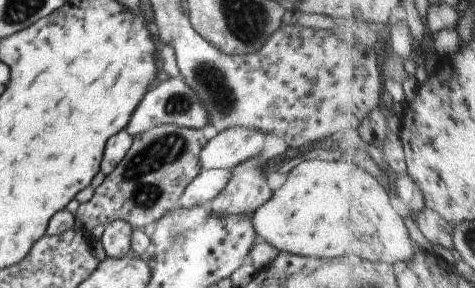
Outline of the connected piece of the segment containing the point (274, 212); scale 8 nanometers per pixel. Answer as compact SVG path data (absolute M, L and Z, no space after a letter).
M322 156L315 159L307 159L302 163L299 163L293 170L290 170L284 184L274 190L274 194L268 199L268 202L261 204L254 213L252 218L254 224L254 230L256 230L257 240L268 242L270 246L274 246L279 252L290 252L290 254L296 254L297 256L304 256L309 258L339 258L342 256L358 256L374 262L388 263L391 265L398 264L398 262L410 262L414 256L416 256L416 250L412 244L412 238L410 238L410 230L404 222L403 216L400 216L400 212L396 212L396 208L392 206L392 198L390 198L390 192L382 186L382 182L378 178L374 178L372 173L366 172L366 168L361 168L358 164L358 160L352 161L345 159L344 157L336 156Z

